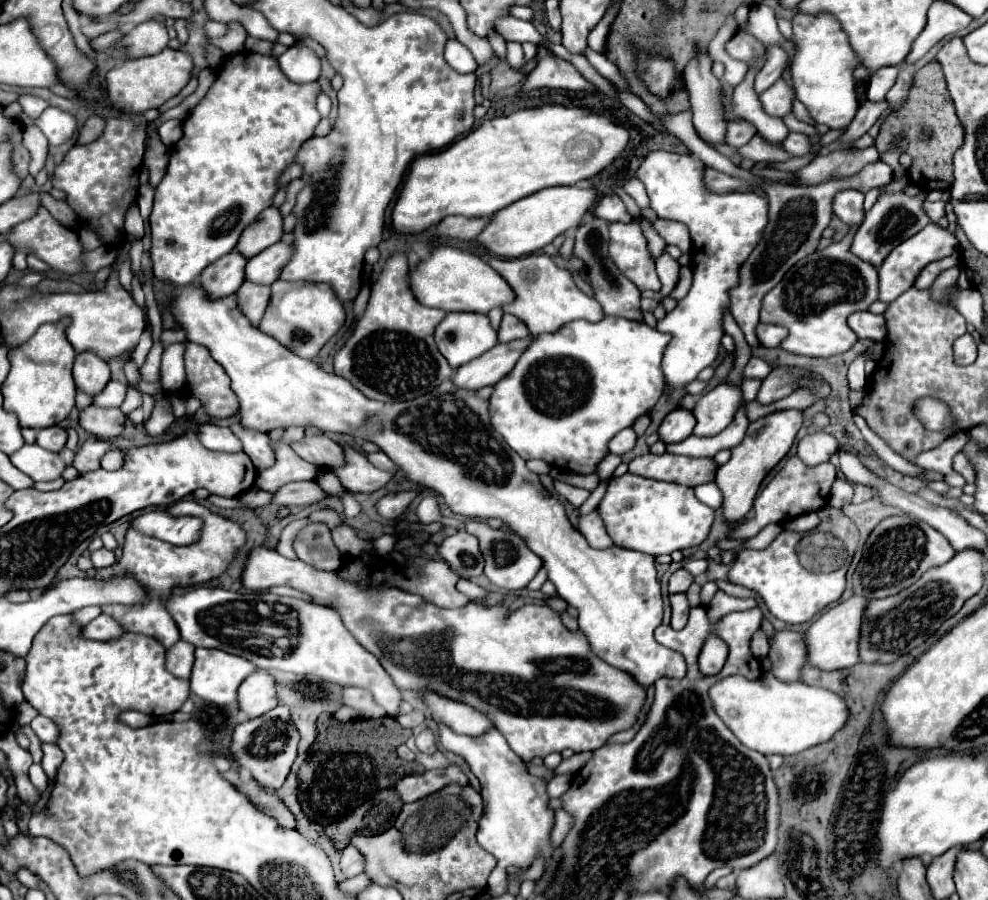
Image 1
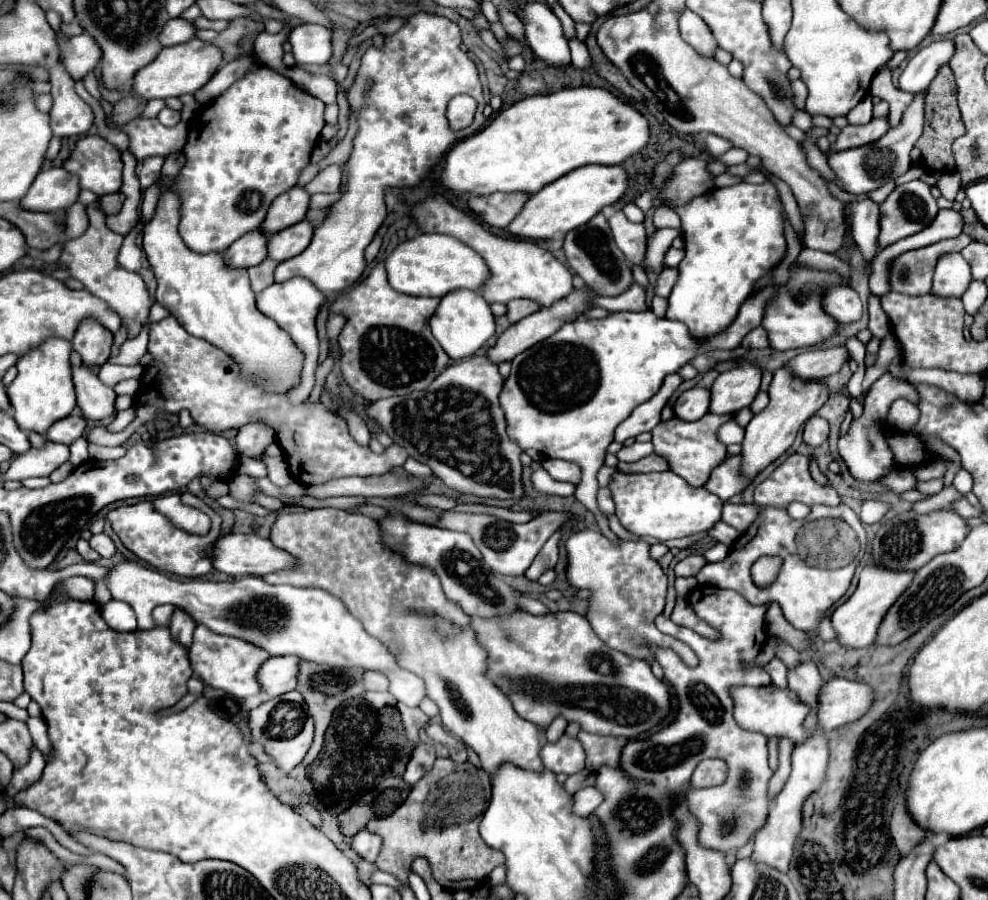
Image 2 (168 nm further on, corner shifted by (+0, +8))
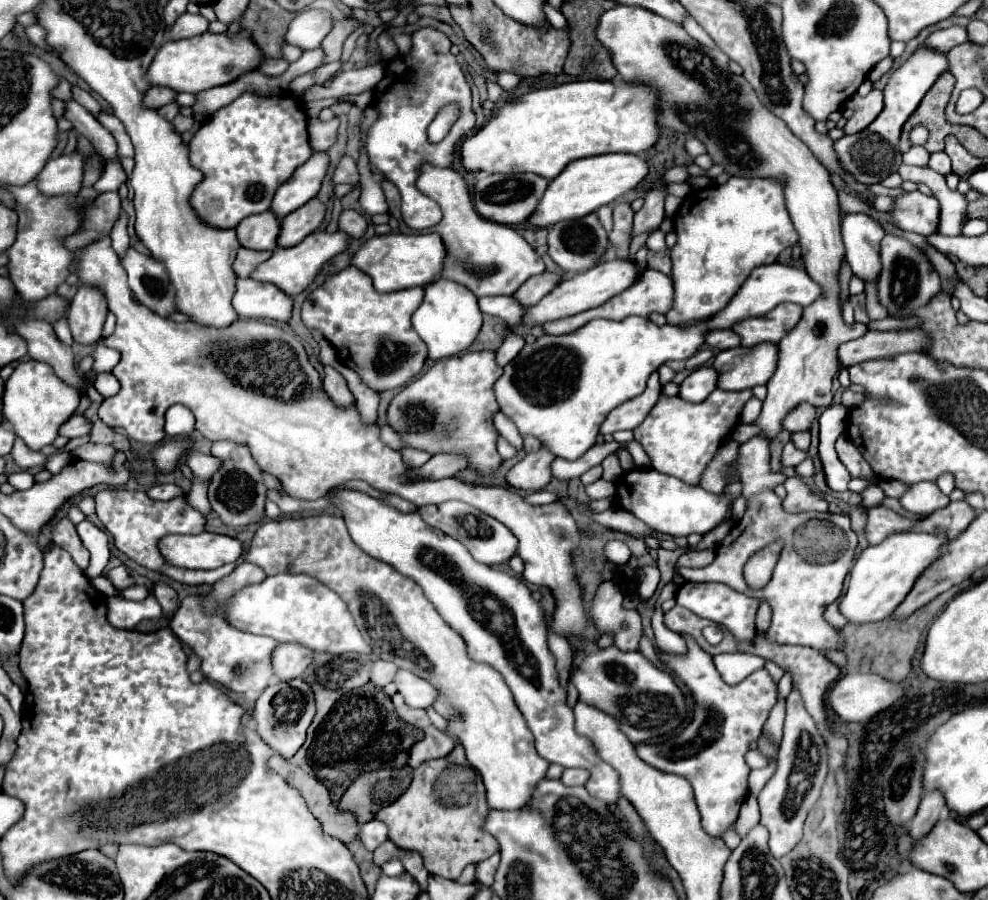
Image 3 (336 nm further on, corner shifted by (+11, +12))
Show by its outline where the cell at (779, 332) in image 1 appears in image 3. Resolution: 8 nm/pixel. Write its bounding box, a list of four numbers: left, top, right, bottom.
[705,329,741,351]

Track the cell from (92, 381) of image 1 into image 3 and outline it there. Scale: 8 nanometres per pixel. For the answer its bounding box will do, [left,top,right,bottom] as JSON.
[67,285,107,345]

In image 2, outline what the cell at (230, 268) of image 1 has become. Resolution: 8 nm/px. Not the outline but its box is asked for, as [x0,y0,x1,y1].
[224,229,268,267]

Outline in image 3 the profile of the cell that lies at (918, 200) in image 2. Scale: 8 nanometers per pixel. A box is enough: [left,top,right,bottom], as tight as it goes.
[887,191,939,235]

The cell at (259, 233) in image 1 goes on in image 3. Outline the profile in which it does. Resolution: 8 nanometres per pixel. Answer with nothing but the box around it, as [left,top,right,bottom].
[271,153,327,219]

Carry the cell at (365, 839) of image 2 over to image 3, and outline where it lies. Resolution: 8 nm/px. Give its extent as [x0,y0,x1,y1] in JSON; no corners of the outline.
[357,819,387,851]

